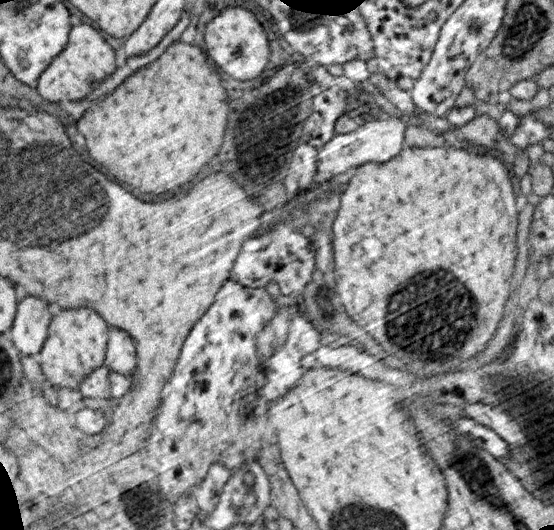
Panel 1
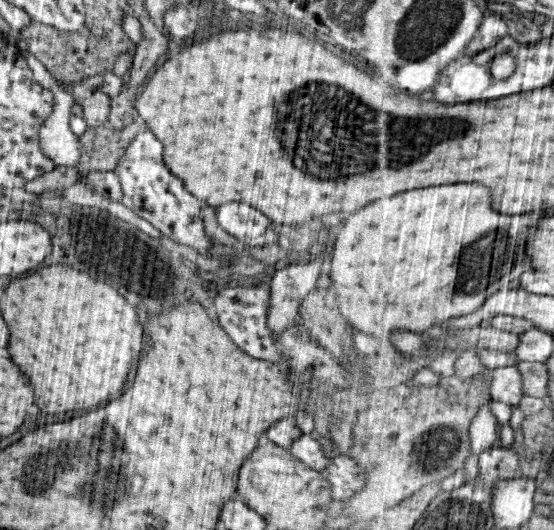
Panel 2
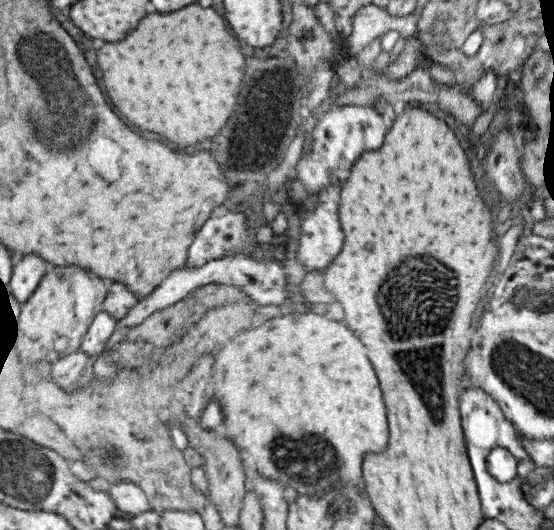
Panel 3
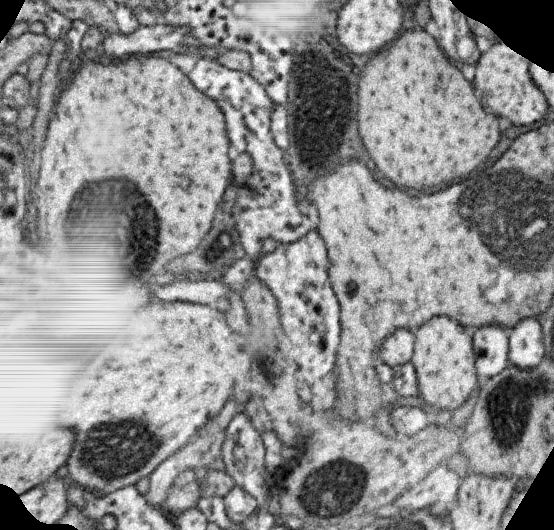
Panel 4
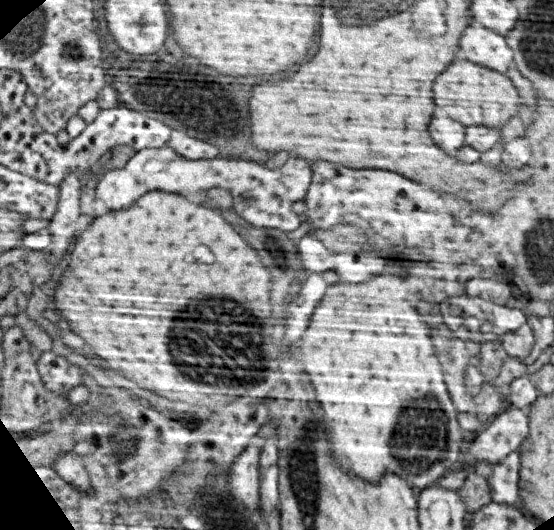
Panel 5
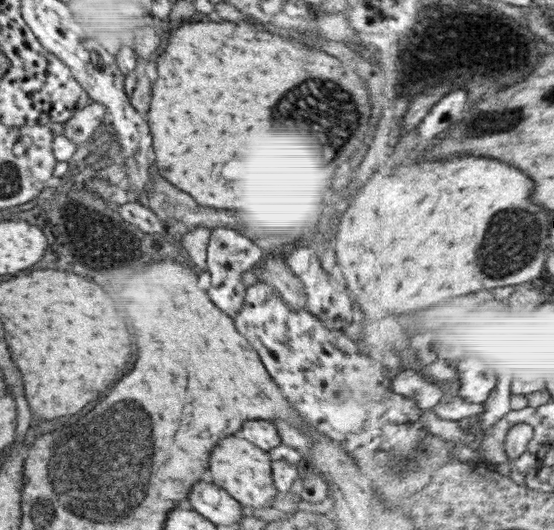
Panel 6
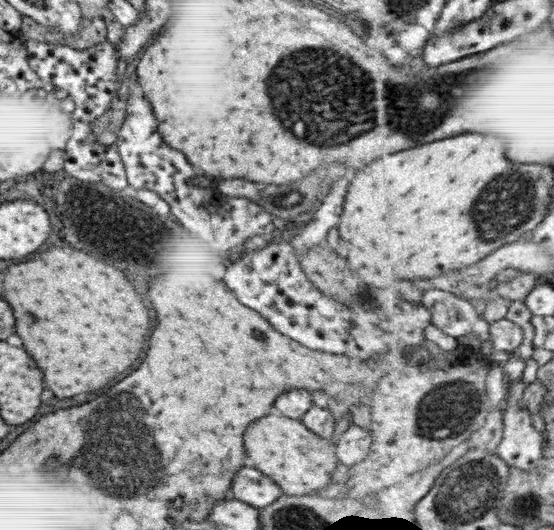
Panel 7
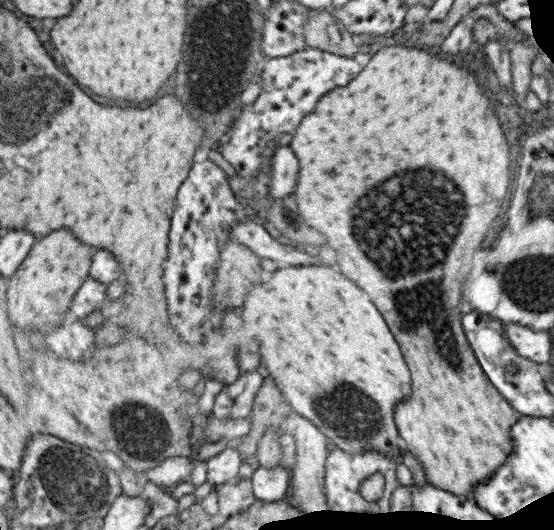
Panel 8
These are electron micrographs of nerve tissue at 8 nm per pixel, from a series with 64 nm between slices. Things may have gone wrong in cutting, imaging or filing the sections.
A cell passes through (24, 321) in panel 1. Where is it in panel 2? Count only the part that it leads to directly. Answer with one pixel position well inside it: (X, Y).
(237, 517)

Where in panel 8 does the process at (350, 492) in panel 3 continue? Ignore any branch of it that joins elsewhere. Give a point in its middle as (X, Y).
(345, 475)

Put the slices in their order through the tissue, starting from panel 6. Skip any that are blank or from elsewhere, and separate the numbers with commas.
6, 1, 5, 4, 7, 8, 2, 3

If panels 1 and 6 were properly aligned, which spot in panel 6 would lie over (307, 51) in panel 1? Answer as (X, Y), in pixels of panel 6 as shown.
(37, 188)

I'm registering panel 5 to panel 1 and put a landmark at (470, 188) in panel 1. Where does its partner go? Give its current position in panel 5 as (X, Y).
(91, 288)

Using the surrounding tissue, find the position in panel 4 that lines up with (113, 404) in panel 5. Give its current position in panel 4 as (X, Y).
(12, 160)

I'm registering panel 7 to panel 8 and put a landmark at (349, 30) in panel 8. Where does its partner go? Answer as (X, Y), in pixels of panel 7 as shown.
(103, 105)

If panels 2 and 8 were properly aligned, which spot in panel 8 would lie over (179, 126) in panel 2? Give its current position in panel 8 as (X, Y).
(370, 94)

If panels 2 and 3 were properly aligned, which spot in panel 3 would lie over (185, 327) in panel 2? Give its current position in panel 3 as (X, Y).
(210, 181)

